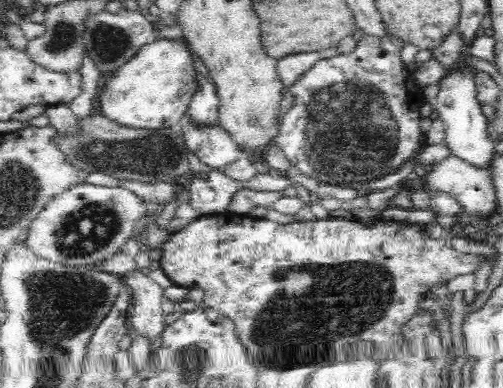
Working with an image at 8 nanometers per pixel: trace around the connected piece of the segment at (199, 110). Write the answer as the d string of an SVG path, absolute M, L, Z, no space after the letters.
M195 69L195 91L187 109L187 114L196 125L218 124L218 94L208 79L204 79Z

